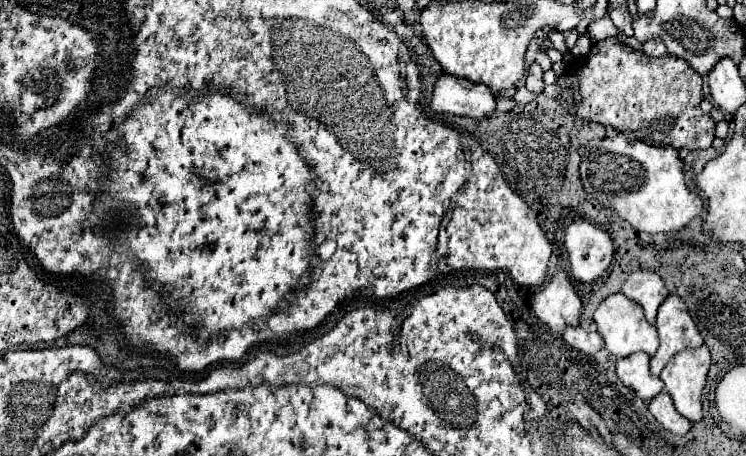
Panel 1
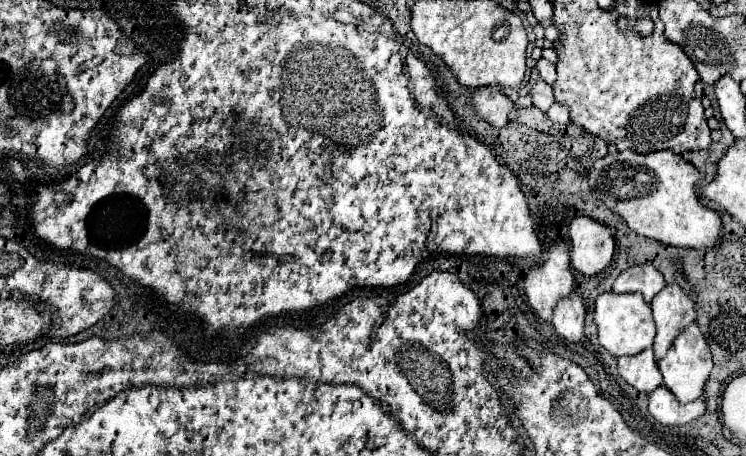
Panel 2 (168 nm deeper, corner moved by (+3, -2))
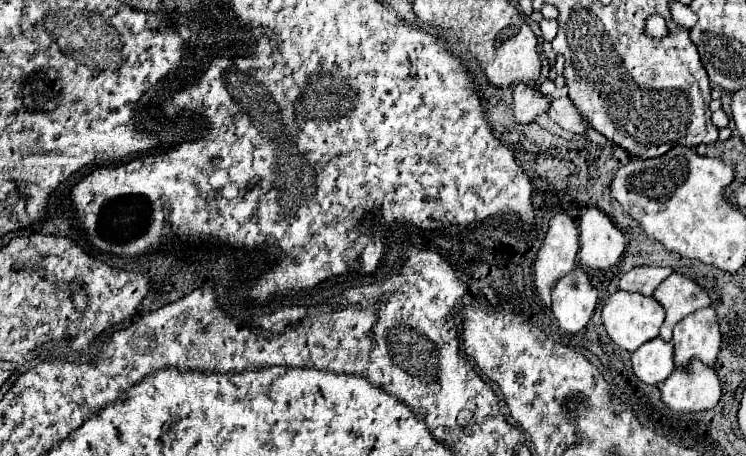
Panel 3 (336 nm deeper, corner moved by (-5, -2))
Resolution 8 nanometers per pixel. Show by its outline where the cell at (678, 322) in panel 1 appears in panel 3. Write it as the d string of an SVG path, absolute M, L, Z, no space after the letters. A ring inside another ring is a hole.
M672 272L654 292L654 298L664 306L666 310L666 320L660 328L660 338L662 340L672 340L672 328L686 318L688 314L708 308L710 298L708 294L690 278Z

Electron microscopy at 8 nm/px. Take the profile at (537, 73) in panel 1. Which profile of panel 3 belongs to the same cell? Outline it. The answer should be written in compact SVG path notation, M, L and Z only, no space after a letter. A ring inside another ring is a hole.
M568 96L552 100L552 104L548 108L548 116L550 116L550 120L554 120L558 126L562 126L568 132L582 134L586 130L586 120L576 112L576 108Z

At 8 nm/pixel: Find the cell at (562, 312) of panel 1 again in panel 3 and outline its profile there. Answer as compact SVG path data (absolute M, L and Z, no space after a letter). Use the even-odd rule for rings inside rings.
M556 214L550 220L550 228L534 262L534 284L546 306L552 304L550 294L554 284L576 268L578 248L578 228L574 220L568 218L568 214Z

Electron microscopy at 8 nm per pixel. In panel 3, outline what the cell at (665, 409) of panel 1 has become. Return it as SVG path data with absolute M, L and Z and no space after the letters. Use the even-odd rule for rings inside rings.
M694 360L688 370L676 368L660 388L662 402L672 412L712 410L720 400L720 380L712 368Z

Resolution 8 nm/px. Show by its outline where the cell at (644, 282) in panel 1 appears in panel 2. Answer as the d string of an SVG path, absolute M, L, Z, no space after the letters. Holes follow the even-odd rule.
M638 264L628 270L624 270L616 280L612 290L618 294L624 292L640 292L644 300L650 304L650 300L666 286L664 276L652 266L652 264Z

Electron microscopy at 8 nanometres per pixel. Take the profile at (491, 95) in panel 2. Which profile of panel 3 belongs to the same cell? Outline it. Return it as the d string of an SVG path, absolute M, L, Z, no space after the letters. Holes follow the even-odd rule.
M524 84L514 88L514 100L512 100L512 110L514 110L514 118L520 124L528 124L532 122L540 112L548 110L548 100L546 96L542 96L540 92L526 88Z

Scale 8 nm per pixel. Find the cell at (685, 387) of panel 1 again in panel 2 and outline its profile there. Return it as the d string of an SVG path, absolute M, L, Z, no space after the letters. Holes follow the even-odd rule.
M690 324L686 326L672 342L670 350L666 352L666 356L658 362L660 372L664 376L664 386L670 388L670 392L684 404L688 400L696 400L698 396L702 396L704 390L704 382L712 370L712 356L710 356L710 348L706 344L706 338L702 336L698 324Z

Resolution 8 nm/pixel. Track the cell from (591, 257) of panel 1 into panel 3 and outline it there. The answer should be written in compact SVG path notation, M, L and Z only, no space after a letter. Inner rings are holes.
M586 210L580 218L578 262L586 268L610 268L624 252L626 238L602 210Z

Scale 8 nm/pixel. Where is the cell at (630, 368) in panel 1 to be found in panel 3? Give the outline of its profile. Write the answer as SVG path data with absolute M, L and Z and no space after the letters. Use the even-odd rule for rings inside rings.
M660 336L642 344L632 354L632 370L644 382L660 386L674 370L672 362L672 342L664 342Z

